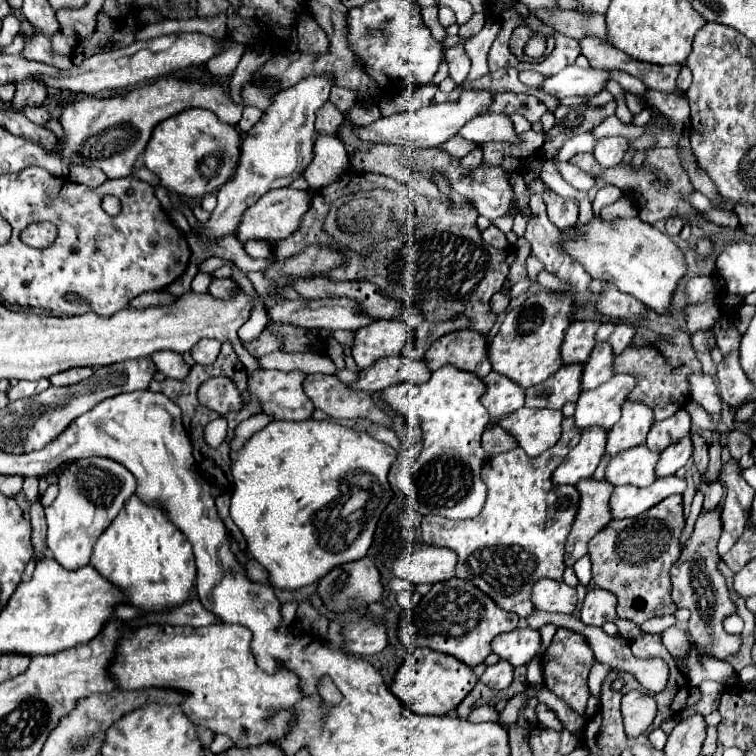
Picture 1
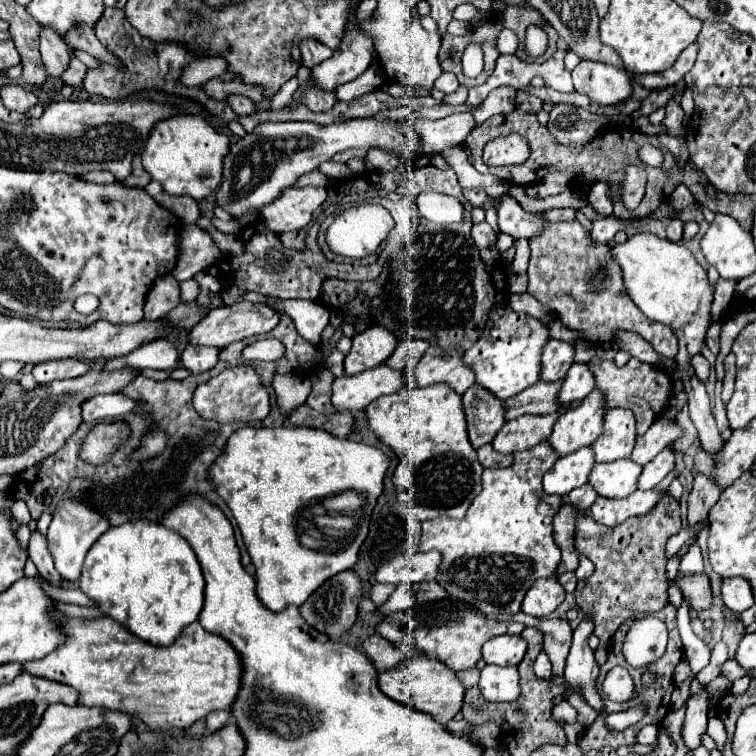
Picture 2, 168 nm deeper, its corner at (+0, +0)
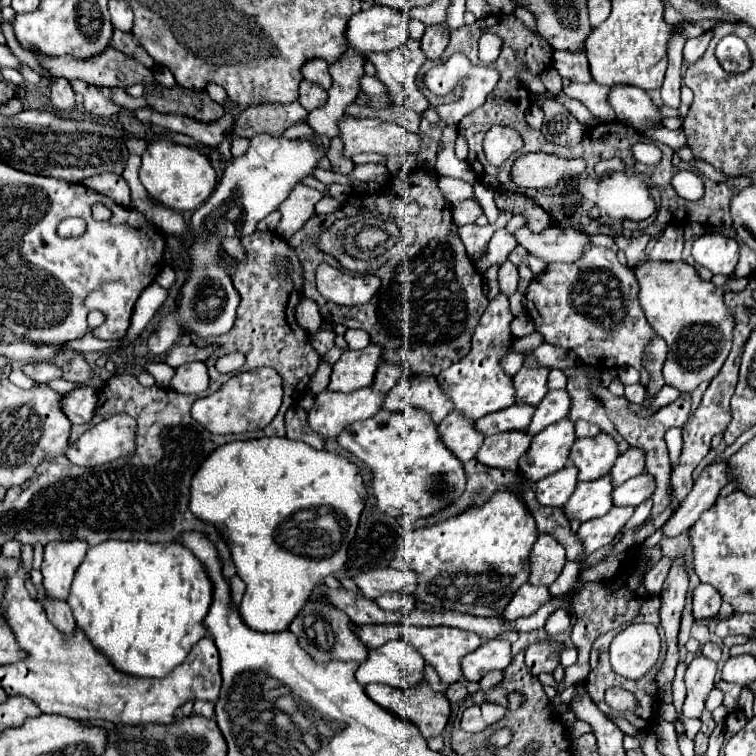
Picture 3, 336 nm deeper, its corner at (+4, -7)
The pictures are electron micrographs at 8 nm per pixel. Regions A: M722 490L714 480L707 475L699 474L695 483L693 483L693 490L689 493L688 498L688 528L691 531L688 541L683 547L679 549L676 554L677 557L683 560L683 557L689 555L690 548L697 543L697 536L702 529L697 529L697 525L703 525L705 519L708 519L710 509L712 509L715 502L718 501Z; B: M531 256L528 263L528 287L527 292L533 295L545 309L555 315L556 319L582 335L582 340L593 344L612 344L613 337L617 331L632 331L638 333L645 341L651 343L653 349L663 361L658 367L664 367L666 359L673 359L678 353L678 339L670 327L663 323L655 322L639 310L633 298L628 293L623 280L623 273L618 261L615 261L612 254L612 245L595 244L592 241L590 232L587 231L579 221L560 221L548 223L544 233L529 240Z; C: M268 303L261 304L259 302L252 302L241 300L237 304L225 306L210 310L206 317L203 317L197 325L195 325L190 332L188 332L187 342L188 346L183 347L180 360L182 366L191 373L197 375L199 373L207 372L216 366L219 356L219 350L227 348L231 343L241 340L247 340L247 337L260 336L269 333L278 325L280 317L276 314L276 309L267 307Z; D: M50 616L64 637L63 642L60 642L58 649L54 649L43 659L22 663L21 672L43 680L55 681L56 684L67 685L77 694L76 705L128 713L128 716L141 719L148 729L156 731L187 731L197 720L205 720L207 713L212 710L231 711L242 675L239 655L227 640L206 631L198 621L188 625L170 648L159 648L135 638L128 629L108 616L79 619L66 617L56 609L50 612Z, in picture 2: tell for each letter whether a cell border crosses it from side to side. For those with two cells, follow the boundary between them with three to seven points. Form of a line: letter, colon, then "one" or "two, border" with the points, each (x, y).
A: one
B: one
C: two, border (188, 345), (214, 346), (219, 349)
D: one

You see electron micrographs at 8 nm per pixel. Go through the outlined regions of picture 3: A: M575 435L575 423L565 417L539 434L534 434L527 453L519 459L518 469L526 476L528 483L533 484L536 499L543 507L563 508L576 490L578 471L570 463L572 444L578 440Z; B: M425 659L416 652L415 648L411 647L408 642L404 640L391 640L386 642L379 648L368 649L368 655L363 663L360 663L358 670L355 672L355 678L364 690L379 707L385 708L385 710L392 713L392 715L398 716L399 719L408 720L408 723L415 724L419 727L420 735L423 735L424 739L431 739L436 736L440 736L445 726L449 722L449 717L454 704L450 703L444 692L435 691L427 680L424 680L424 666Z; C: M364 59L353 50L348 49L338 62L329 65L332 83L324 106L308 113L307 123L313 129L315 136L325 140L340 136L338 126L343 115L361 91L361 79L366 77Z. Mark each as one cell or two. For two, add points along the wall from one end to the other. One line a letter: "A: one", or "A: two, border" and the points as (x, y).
A: two, border (569, 463), (550, 474), (532, 483)
B: two, border (423, 680), (406, 688), (377, 682), (368, 683), (364, 687)
C: one

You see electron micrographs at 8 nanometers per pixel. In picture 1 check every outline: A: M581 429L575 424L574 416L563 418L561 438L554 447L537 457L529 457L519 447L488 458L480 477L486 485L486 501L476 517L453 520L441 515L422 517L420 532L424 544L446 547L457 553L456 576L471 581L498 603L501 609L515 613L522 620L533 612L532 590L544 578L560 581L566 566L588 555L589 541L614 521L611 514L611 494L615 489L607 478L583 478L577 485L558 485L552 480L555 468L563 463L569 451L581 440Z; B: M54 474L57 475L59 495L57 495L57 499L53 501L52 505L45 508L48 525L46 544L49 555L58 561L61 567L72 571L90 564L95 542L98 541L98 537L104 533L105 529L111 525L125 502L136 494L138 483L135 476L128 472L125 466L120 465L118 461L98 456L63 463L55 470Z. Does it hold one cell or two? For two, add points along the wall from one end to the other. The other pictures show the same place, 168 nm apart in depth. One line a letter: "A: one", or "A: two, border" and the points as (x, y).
A: two, border (576, 486), (580, 501), (577, 514), (574, 517), (564, 545), (566, 565)
B: one

